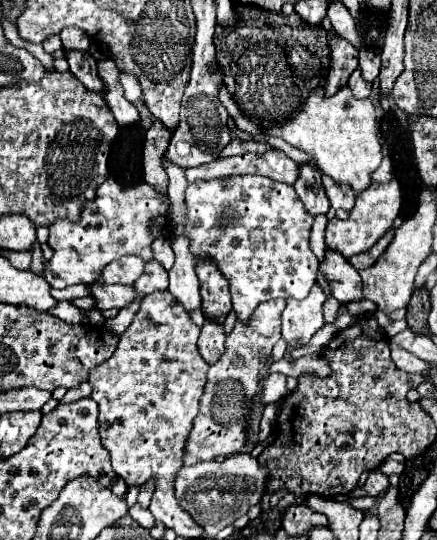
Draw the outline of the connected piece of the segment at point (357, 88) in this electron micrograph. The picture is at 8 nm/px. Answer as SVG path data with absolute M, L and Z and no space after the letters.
M360 67L350 75L348 85L350 85L352 93L354 93L358 99L366 99L366 97L370 97L372 83L368 83L368 81L364 81L364 79L362 79L362 75L360 75Z

